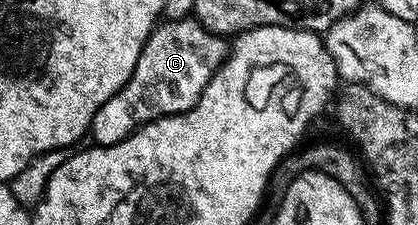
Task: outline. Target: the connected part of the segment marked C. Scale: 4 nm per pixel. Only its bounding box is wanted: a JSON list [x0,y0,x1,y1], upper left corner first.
[89,19,229,145]

